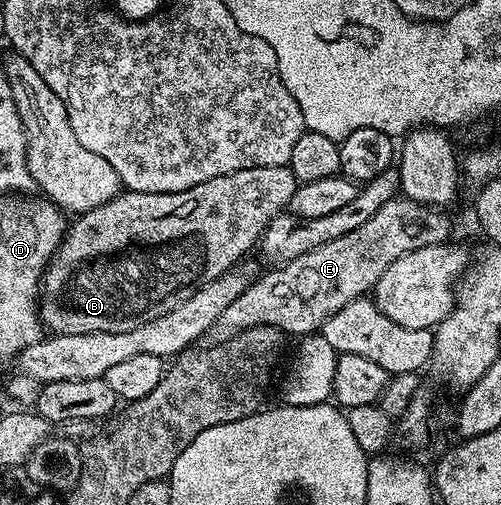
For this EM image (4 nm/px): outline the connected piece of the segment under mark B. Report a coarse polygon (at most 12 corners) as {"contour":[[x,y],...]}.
{"contour":[[253,166],[120,191],[43,269],[48,333],[124,332],[235,264],[297,190]]}

